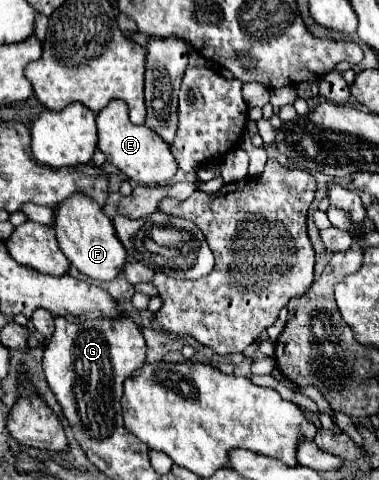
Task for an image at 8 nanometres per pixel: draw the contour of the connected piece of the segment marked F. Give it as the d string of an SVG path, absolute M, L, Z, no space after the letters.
M73 193L69 199L59 203L53 211L55 211L53 229L59 241L59 249L71 261L71 265L79 269L79 273L99 281L109 281L121 273L125 265L125 249L121 247L113 231L111 219L89 195Z

